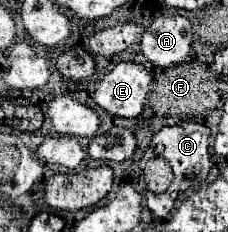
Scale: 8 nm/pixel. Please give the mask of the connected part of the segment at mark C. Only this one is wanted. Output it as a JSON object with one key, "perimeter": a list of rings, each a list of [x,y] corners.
{"perimeter":[[[184,122],[178,126],[164,126],[160,132],[156,132],[150,140],[150,144],[164,144],[164,158],[170,160],[170,166],[174,170],[174,182],[172,190],[176,192],[186,192],[194,186],[198,186],[210,172],[212,160],[208,152],[208,138],[210,138],[210,128],[206,124],[198,122]]]}

